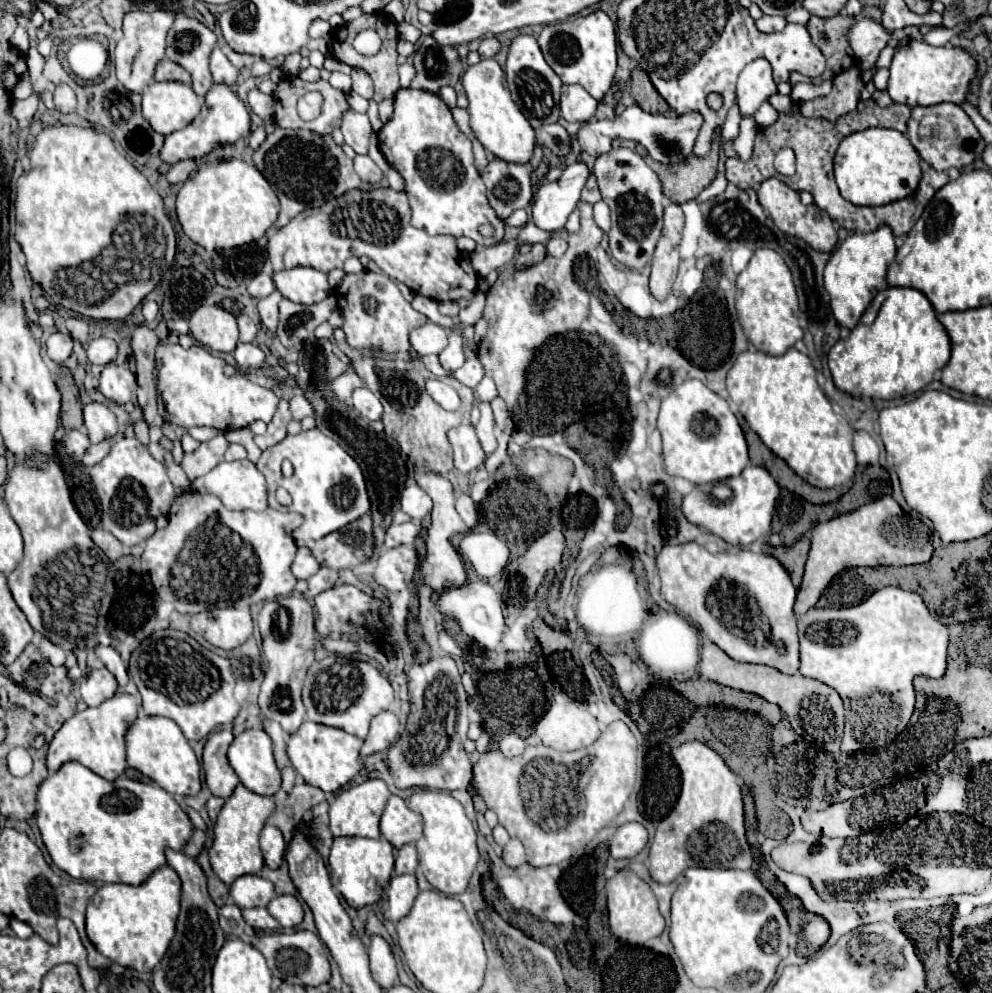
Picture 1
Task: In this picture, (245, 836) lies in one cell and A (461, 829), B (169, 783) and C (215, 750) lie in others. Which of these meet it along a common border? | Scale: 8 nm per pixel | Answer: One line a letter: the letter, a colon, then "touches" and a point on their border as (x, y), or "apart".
A: apart
B: apart
C: touches (233, 790)

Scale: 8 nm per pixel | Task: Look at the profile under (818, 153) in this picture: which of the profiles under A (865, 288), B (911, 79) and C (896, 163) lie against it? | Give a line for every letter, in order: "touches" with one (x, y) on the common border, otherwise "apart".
A: touches (876, 229)
B: touches (902, 103)
C: touches (886, 203)

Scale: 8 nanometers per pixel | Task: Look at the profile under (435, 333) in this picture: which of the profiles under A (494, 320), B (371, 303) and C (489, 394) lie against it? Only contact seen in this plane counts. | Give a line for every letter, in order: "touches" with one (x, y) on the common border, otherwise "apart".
A: apart
B: touches (411, 330)
C: apart

